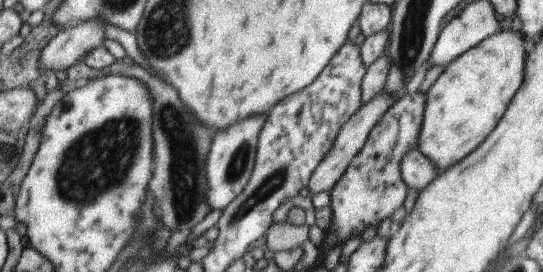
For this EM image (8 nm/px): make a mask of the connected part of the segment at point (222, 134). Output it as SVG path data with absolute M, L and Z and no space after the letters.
M264 114L252 116L252 118L240 120L234 126L218 132L214 150L212 150L208 161L208 176L211 182L209 199L213 210L224 210L224 208L229 207L250 184L257 165L259 142L261 132L266 126L266 120L268 120L268 116L264 116Z

